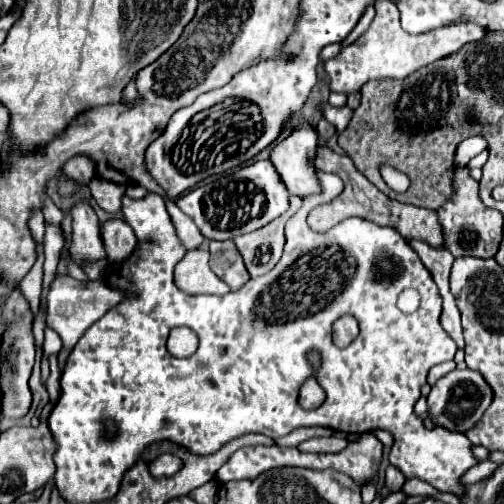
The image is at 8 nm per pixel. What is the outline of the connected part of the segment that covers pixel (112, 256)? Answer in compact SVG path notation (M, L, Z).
M106 221L102 225L102 241L108 261L124 261L136 247L136 235L126 221Z

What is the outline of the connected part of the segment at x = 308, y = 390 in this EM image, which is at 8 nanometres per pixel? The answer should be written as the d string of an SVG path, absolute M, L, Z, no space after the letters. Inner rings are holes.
M314 376L309 377L308 381L302 385L298 403L302 409L316 409L320 407L320 403L324 403L324 389L318 385Z

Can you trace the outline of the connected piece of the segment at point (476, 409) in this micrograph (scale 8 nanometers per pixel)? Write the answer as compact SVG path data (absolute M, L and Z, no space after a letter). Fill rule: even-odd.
M454 369L446 377L442 377L428 395L428 415L436 427L466 433L472 429L484 415L486 407L492 403L492 387L484 381L484 377L474 369Z

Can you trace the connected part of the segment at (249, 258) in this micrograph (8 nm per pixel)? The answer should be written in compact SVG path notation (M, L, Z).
M290 197L290 209L284 215L254 233L234 239L238 251L244 257L250 277L260 277L268 273L280 261L284 249L284 225L300 209L300 203L300 197Z

